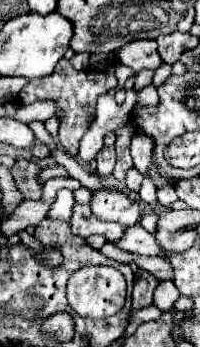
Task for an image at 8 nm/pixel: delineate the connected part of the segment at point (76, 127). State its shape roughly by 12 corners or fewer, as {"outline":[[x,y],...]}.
{"outline":[[62,58],[50,76],[30,80],[20,104],[56,100],[66,154],[90,124],[98,96],[116,88],[114,66],[74,70]]}

